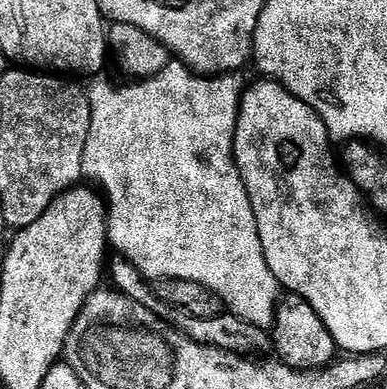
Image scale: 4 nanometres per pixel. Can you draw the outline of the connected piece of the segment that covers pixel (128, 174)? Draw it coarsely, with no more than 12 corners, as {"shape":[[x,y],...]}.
{"shape":[[88,84],[81,170],[142,275],[274,302],[233,154],[245,84]]}

